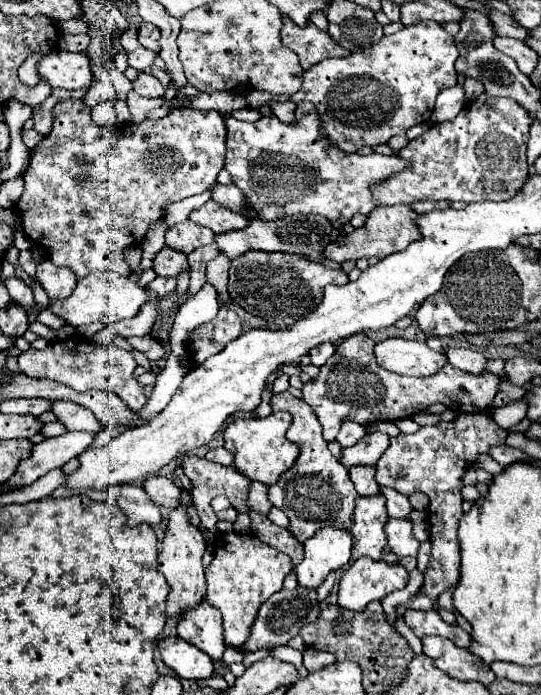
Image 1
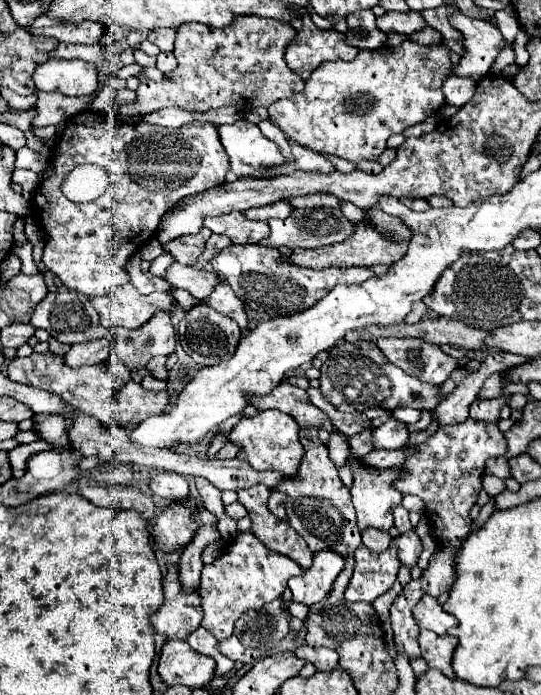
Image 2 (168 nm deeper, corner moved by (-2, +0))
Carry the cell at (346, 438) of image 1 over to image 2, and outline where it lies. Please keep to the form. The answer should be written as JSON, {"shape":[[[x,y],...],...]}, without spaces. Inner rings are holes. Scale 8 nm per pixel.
{"shape":[[[362,431],[362,433],[354,435],[354,437],[350,437],[350,439],[348,439],[350,453],[356,455],[356,457],[362,457],[362,455],[366,455],[370,449],[374,449],[370,435],[372,435],[372,431]]]}

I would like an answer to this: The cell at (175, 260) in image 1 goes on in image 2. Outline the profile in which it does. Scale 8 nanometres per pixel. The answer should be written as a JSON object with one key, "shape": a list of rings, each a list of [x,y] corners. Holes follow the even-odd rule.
{"shape":[[[172,263],[166,269],[164,279],[176,289],[186,289],[190,295],[194,295],[200,301],[204,301],[214,289],[214,285],[218,283],[218,277],[214,273],[208,273],[204,269],[194,269],[190,265],[180,265],[180,263]]]}

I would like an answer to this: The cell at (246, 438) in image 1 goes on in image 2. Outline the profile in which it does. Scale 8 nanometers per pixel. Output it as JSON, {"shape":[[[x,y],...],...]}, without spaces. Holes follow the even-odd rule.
{"shape":[[[266,409],[254,417],[242,419],[232,431],[230,441],[240,447],[238,459],[246,461],[256,471],[278,471],[284,477],[292,477],[298,471],[298,465],[304,457],[304,447],[298,441],[298,423],[294,423],[292,415],[286,415],[282,411]]]}

